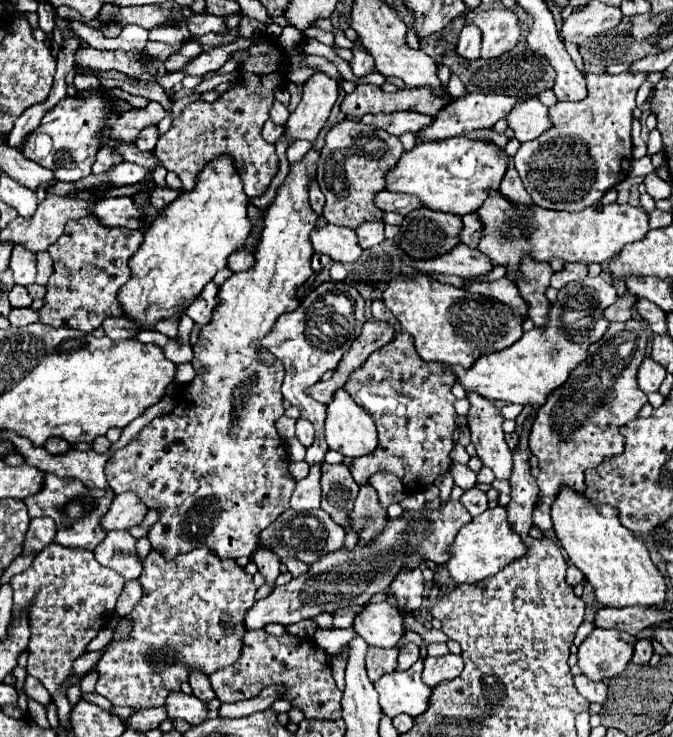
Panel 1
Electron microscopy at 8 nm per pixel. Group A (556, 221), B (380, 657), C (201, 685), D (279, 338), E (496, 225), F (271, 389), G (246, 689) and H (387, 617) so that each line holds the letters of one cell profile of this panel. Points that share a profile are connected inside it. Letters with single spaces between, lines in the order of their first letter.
A E
B
C
D
F
G
H

